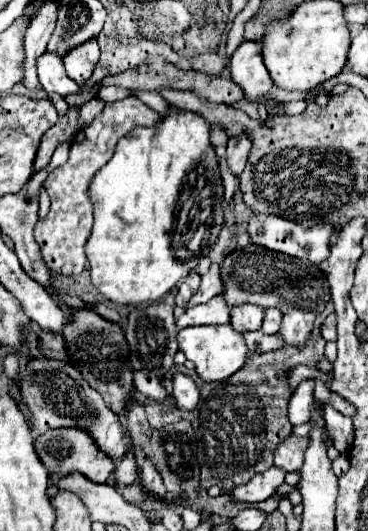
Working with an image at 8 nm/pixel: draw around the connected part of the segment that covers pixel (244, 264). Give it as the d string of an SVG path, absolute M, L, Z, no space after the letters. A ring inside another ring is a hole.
M250 243L240 251L230 253L228 257L234 257L234 263L222 267L224 291L220 295L232 307L230 311L232 329L236 329L238 333L258 331L264 319L264 309L260 307L278 307L284 315L284 323L278 333L284 339L284 347L302 347L304 343L308 343L316 315L320 315L326 303L330 301L326 275L308 261L294 259L286 253L262 249L260 245L254 243ZM250 295L254 295L254 301L248 301ZM242 303L252 303L252 305L242 305Z

